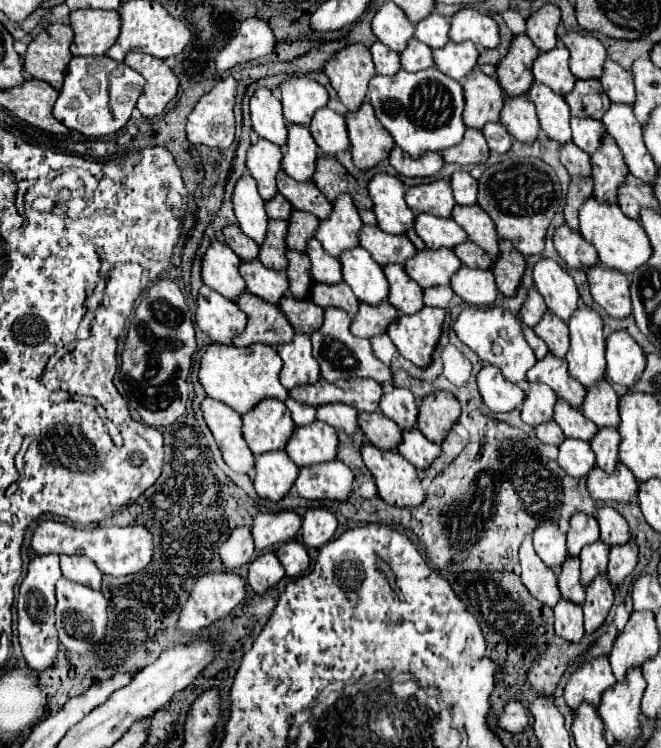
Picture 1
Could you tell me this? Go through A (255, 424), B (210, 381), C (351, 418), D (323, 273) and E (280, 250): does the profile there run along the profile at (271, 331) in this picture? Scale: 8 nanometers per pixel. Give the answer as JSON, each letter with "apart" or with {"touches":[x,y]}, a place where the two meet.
{"A":"apart","B":{"touches":[254,344]},"C":"apart","D":"apart","E":"apart"}

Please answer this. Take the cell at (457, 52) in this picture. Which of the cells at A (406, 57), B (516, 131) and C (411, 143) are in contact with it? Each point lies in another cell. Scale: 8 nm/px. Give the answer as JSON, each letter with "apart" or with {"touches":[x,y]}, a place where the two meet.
{"A":{"touches":[433,58]},"B":"apart","C":{"touches":[447,75]}}

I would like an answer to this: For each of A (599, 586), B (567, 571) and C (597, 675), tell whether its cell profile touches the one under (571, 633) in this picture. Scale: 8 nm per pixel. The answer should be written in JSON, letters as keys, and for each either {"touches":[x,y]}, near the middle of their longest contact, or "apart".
{"A":{"touches":[582,619]},"B":{"touches":[571,602]},"C":"apart"}

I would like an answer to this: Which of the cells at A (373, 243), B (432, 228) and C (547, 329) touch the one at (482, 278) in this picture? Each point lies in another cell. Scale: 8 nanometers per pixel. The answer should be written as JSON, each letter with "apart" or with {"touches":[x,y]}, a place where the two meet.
{"A":"apart","B":"apart","C":"apart"}

